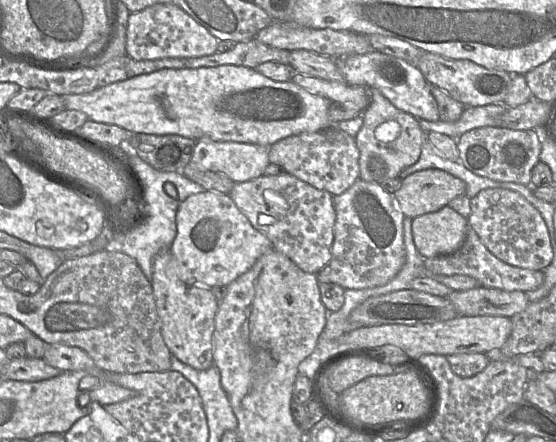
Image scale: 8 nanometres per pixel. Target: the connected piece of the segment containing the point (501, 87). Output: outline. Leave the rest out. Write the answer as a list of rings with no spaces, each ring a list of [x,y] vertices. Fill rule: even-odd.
[[[428,51],[421,56],[417,68],[430,84],[441,88],[465,107],[503,103],[513,77],[503,70],[489,69],[467,59],[450,59]]]

